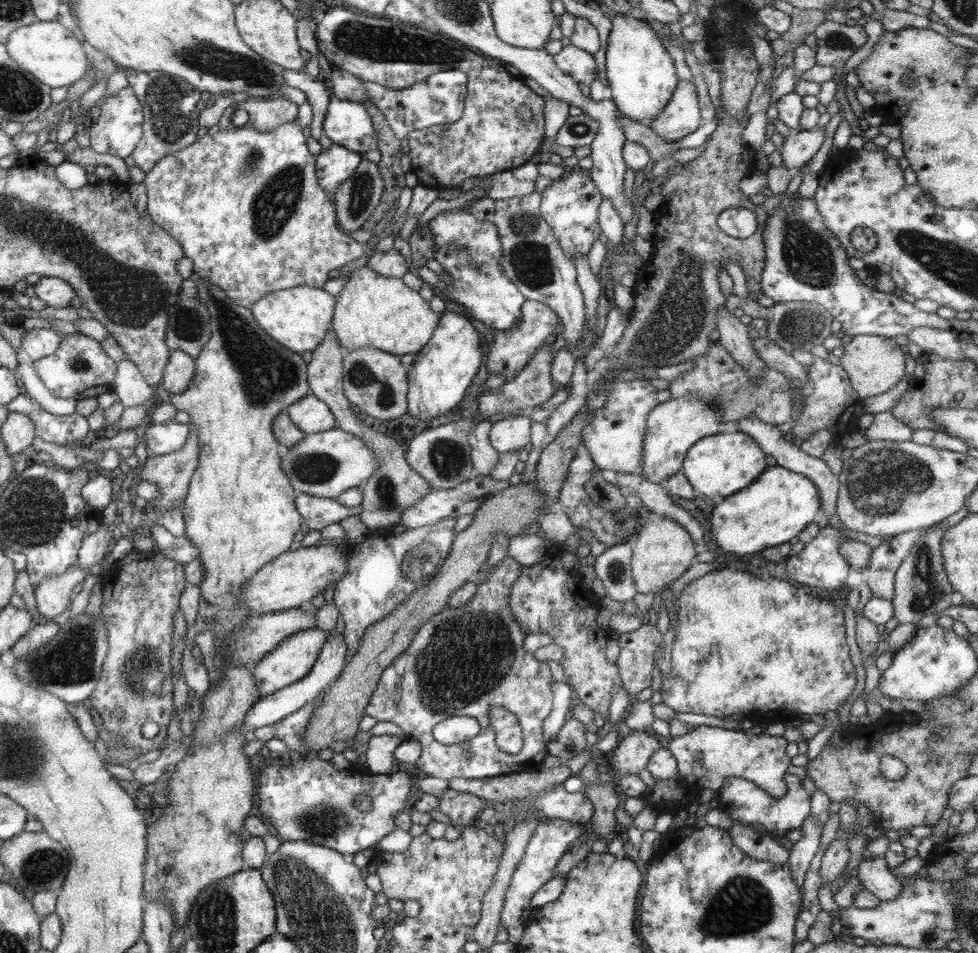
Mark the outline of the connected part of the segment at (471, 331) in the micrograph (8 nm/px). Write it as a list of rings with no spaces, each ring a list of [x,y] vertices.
[[[444,310],[441,316],[443,318],[440,319],[439,328],[431,342],[416,353],[416,358],[408,370],[410,377],[410,393],[407,396],[408,414],[429,423],[440,414],[454,408],[462,400],[466,388],[472,384],[484,360],[482,336],[472,326],[472,322],[462,314],[454,314],[452,310]]]

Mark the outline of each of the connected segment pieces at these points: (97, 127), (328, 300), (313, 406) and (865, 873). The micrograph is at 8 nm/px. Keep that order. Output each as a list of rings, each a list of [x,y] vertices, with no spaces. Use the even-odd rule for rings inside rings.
[[[127,86],[117,93],[106,96],[106,101],[100,106],[100,116],[96,123],[89,128],[91,147],[99,154],[114,154],[118,158],[128,158],[134,154],[136,146],[143,138],[143,124],[146,117],[143,114],[143,105],[135,90]]]
[[[308,285],[264,295],[264,298],[256,302],[250,309],[264,332],[292,352],[301,355],[307,350],[316,350],[316,347],[327,338],[330,322],[334,322],[332,320],[334,296],[320,288],[312,288]]]
[[[310,395],[286,409],[291,422],[305,435],[325,432],[338,427],[338,419],[330,406]]]
[[[868,856],[858,866],[856,878],[863,883],[864,889],[876,895],[882,902],[895,900],[902,893],[903,885],[887,866],[884,856]]]

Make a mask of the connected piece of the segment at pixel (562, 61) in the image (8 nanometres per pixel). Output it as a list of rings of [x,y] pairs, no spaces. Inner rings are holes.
[[[576,45],[563,46],[554,56],[560,70],[572,76],[579,84],[589,86],[594,82],[595,60],[592,53],[578,48]]]

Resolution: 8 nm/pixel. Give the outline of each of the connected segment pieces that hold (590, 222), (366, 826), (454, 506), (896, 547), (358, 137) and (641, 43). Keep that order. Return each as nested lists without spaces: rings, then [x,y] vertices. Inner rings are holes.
[[[581,169],[569,170],[565,180],[556,179],[541,192],[540,214],[544,222],[552,228],[552,234],[560,242],[564,254],[574,261],[574,254],[588,254],[592,244],[603,239],[599,225],[599,208],[603,202],[603,193],[588,171]]]
[[[315,755],[309,758],[303,757],[297,764],[268,765],[260,771],[260,807],[257,808],[257,814],[276,828],[276,834],[280,836],[281,842],[310,841],[311,844],[335,849],[343,855],[358,854],[366,848],[374,849],[382,838],[397,829],[394,826],[394,816],[406,806],[410,786],[412,780],[408,778],[408,774],[404,774],[404,769],[394,770],[390,774],[366,772],[358,774],[358,772],[348,772],[347,769],[336,769],[330,761],[320,760]],[[360,794],[370,798],[368,811],[360,811],[354,803]]]
[[[477,474],[475,477],[458,484],[454,488],[446,490],[432,489],[421,500],[402,510],[400,514],[400,525],[405,526],[407,529],[415,529],[440,523],[440,521],[448,517],[454,517],[456,519],[462,515],[474,514],[488,498],[491,498],[492,495],[504,490],[508,486],[510,486],[509,480],[496,480],[496,478],[492,478],[489,474]]]
[[[928,528],[910,532],[903,532],[902,535],[892,537],[888,542],[882,542],[871,552],[870,564],[865,570],[866,584],[869,584],[874,597],[882,598],[891,601],[894,598],[894,580],[895,574],[902,561],[906,559],[910,549],[916,544],[916,541],[928,531]]]
[[[332,97],[326,110],[323,130],[334,144],[358,152],[361,156],[378,148],[378,134],[370,114],[362,103],[356,101]]]
[[[631,12],[629,14],[617,14],[611,18],[612,29],[608,36],[608,46],[606,46],[606,75],[608,79],[608,96],[615,102],[620,113],[630,117],[630,119],[638,122],[646,120],[646,124],[659,118],[664,107],[671,102],[672,95],[675,92],[676,84],[678,84],[678,76],[676,76],[676,68],[674,68],[674,58],[668,54],[668,50],[662,44],[662,38],[636,15]]]

